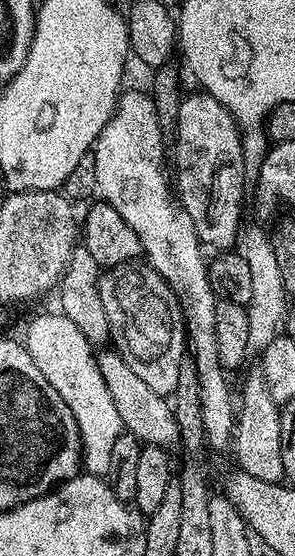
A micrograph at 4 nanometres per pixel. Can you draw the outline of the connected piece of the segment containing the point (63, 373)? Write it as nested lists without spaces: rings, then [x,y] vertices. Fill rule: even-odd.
[[[61,311],[54,313],[42,313],[39,317],[34,317],[30,321],[30,326],[26,329],[24,344],[28,355],[32,355],[32,360],[36,367],[44,374],[44,379],[52,387],[56,387],[56,395],[68,403],[72,415],[78,424],[78,430],[82,436],[82,463],[85,472],[90,475],[106,475],[111,472],[112,447],[116,444],[116,439],[124,431],[120,411],[116,409],[116,403],[112,401],[112,395],[104,383],[104,375],[100,375],[98,358],[95,346],[88,338],[81,333],[80,328],[76,327],[72,320],[68,319]]]

